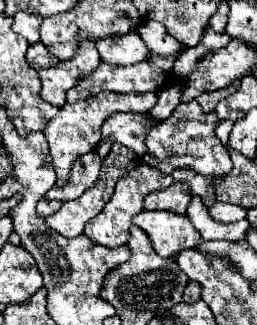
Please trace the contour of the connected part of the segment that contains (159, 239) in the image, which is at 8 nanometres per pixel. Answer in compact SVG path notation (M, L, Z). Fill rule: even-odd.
M142 210L132 222L150 236L154 252L162 258L170 258L184 248L194 248L202 240L192 222L186 216L174 212Z

